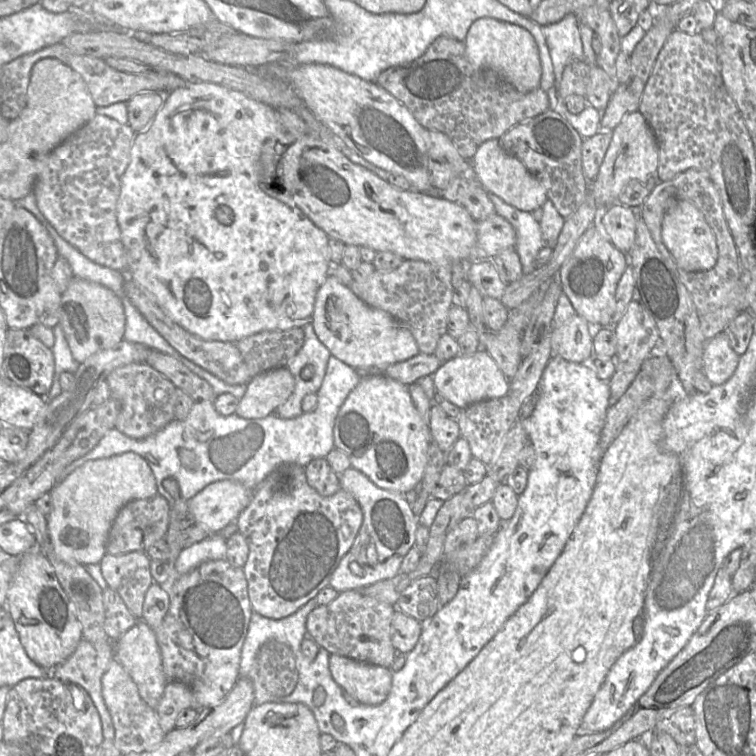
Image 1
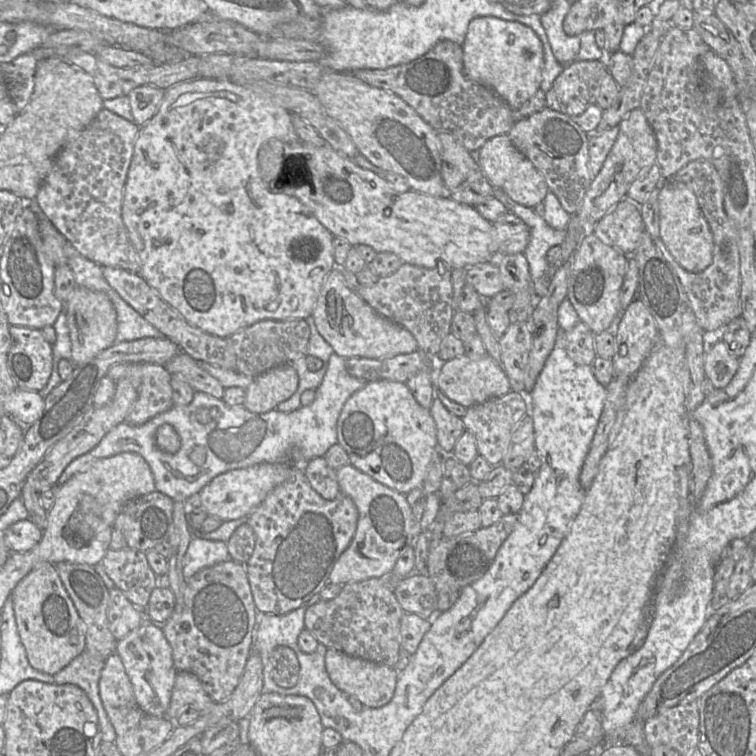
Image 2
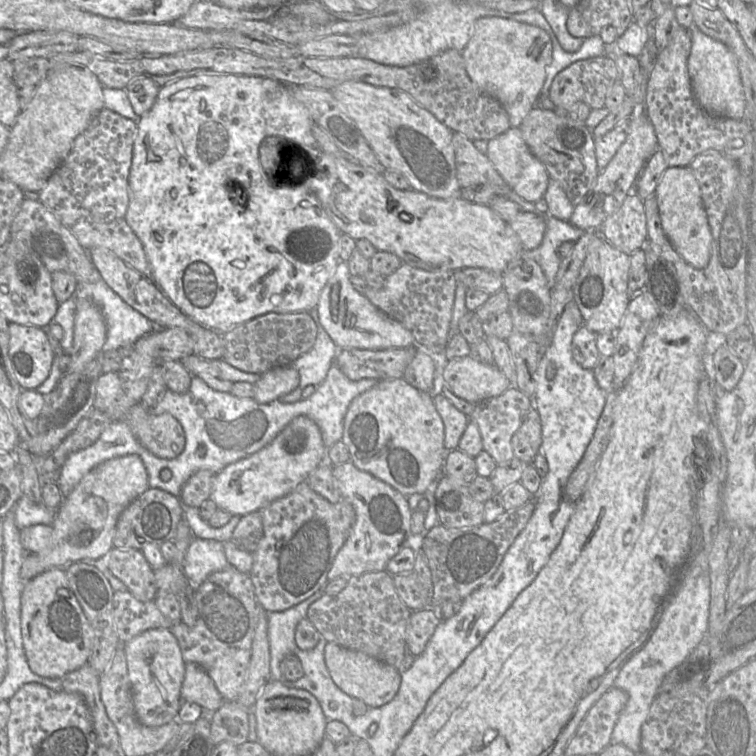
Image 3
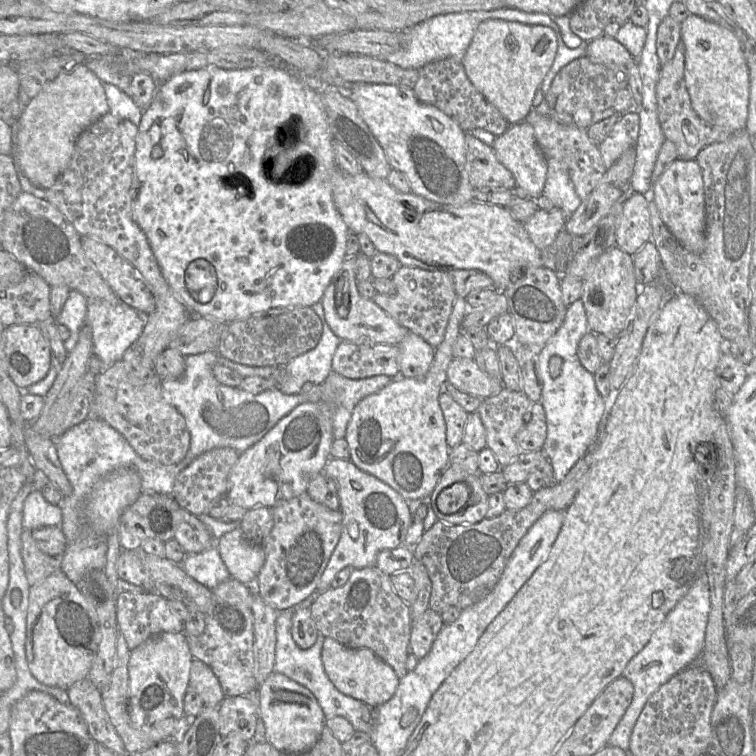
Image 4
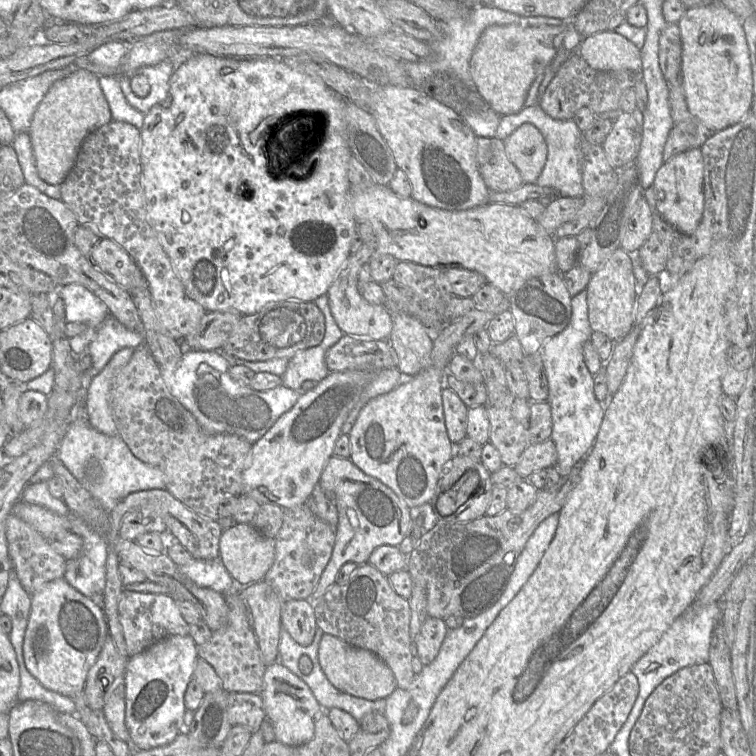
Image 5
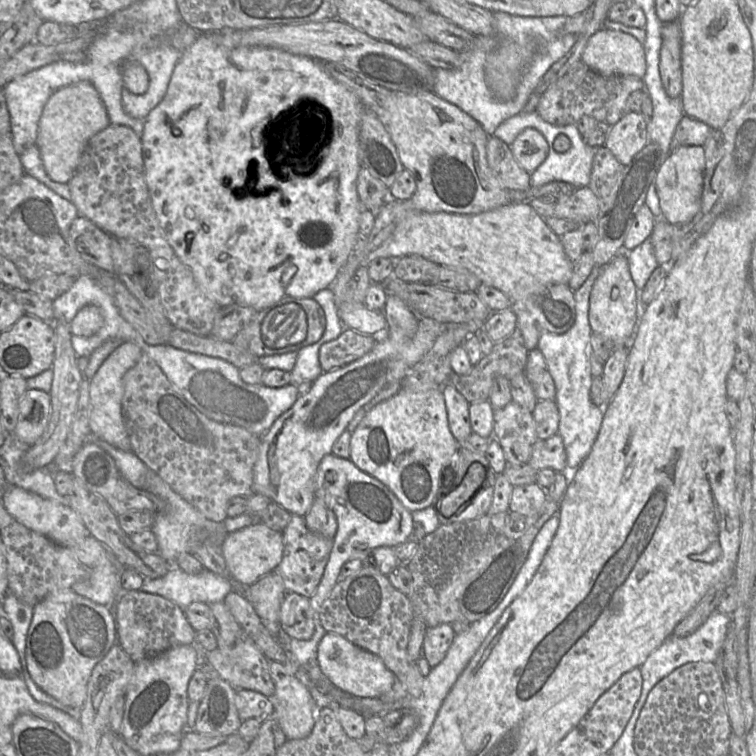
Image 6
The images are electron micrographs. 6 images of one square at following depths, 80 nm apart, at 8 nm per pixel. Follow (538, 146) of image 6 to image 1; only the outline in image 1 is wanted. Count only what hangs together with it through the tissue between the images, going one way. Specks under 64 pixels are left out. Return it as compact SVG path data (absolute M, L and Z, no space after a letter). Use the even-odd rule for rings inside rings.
M490 139L483 142L470 160L473 171L488 192L500 197L507 204L525 212L533 212L543 207L548 200L546 189L515 156L507 152L498 139Z

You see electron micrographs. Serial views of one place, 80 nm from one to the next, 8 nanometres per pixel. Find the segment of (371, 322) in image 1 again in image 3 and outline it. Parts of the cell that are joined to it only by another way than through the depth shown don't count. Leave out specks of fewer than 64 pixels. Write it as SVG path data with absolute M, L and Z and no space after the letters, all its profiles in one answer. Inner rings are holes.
M339 261L334 274L322 289L317 304L321 325L339 349L357 348L384 350L415 346L412 333L401 323L375 307L350 282L350 272L345 261Z

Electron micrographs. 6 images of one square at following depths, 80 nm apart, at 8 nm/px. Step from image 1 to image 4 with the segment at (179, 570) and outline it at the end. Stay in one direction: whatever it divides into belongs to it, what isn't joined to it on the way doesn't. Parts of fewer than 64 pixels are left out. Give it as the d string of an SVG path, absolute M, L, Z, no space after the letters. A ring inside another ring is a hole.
M216 543L200 553L187 554L180 565L190 577L210 590L231 577Z

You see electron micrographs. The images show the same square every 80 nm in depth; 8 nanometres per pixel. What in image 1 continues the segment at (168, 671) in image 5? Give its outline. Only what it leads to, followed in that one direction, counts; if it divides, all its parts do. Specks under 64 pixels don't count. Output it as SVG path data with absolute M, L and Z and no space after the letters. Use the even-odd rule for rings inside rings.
M139 619L115 642L114 657L130 675L142 699L155 709L162 698L168 681L163 671L161 653L154 629Z

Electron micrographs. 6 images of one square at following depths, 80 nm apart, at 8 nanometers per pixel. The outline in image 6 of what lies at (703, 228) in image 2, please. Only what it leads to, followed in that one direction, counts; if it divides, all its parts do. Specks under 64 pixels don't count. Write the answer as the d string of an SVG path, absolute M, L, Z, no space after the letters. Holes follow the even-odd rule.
M679 146L670 151L655 179L662 217L665 221L670 224L687 223L700 211L704 174L703 146Z

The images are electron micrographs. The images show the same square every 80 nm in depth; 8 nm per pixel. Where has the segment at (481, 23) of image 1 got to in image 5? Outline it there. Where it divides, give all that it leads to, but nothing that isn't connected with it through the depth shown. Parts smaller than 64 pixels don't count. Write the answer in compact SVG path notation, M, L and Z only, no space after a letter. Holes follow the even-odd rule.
M570 20L559 26L492 25L482 32L470 59L470 74L477 92L497 114L516 114L524 108L530 86L548 69L571 26Z

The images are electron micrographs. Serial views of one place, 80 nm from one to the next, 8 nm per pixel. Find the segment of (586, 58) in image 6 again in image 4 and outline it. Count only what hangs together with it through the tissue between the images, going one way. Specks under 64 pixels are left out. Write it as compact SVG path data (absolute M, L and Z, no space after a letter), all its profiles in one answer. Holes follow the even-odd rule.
M602 35L588 42L586 57L593 63L627 66L634 59L615 38Z

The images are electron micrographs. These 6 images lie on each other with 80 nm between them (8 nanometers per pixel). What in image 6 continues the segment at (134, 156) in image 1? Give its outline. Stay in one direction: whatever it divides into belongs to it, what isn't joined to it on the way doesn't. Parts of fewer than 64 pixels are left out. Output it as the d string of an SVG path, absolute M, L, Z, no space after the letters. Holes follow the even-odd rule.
M201 33L193 44L181 51L165 96L144 120L140 140L145 182L159 225L207 297L220 307L237 304L261 311L285 297L313 298L320 290L331 287L353 251L359 233L363 206L357 193L357 177L362 166L359 158L359 130L364 112L365 107L358 97L333 79L320 62L310 57L271 47L227 48L213 42L210 33Z

